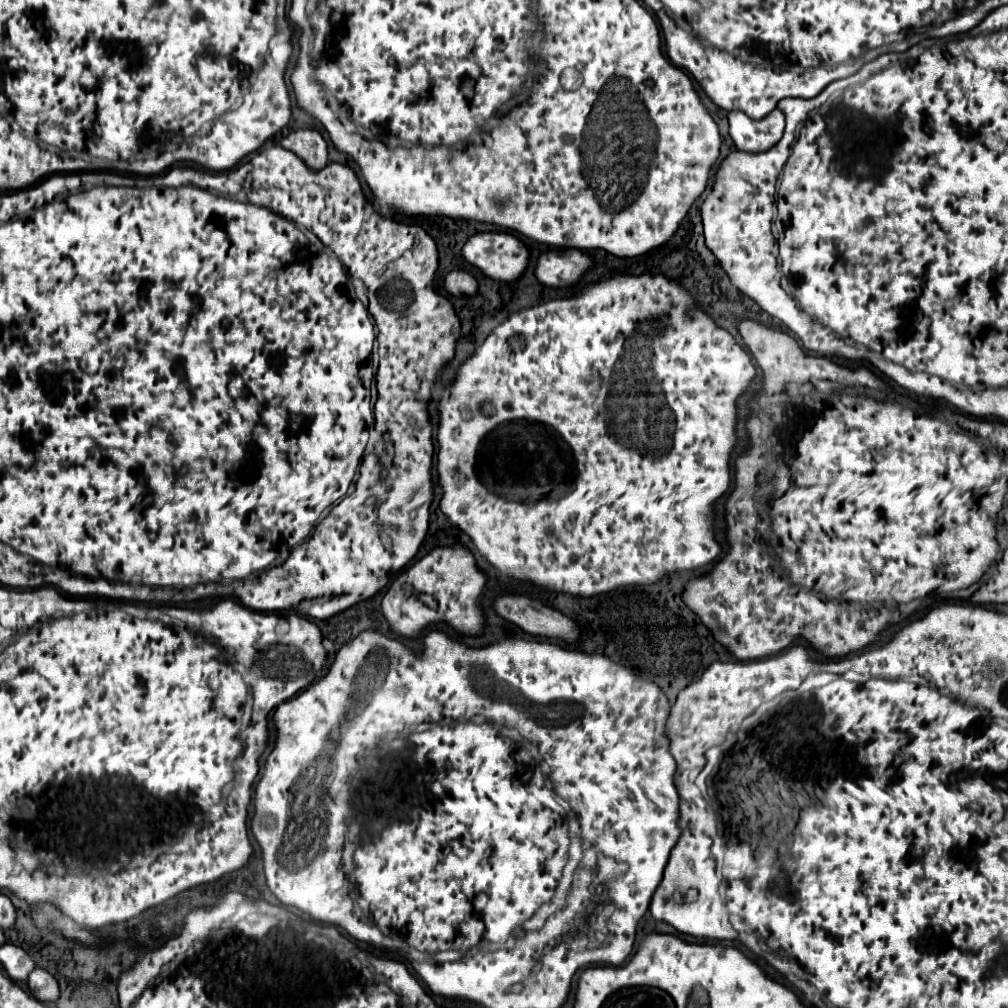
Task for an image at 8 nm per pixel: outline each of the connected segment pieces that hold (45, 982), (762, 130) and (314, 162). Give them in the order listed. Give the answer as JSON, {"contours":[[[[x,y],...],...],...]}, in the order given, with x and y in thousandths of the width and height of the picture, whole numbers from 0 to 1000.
{"contours":[[[[36,960],[28,968],[28,980],[30,980],[32,988],[36,992],[40,992],[40,994],[56,994],[58,988],[60,988],[56,970],[50,964],[42,962],[42,960]]],[[[734,109],[722,113],[724,135],[732,149],[740,151],[760,151],[766,147],[778,131],[778,111],[768,109],[756,119],[748,119]]],[[[294,129],[278,141],[284,149],[298,155],[310,169],[317,169],[325,163],[325,143],[315,129]]]]}

